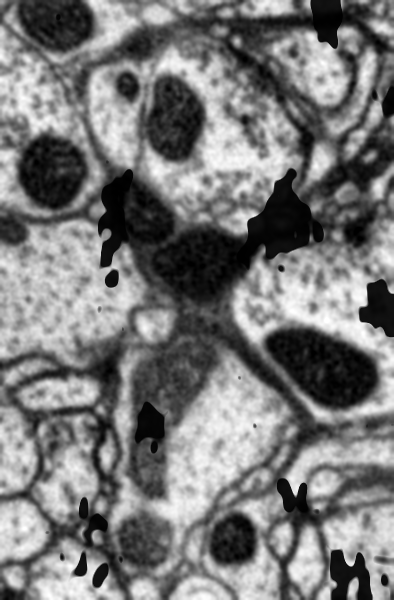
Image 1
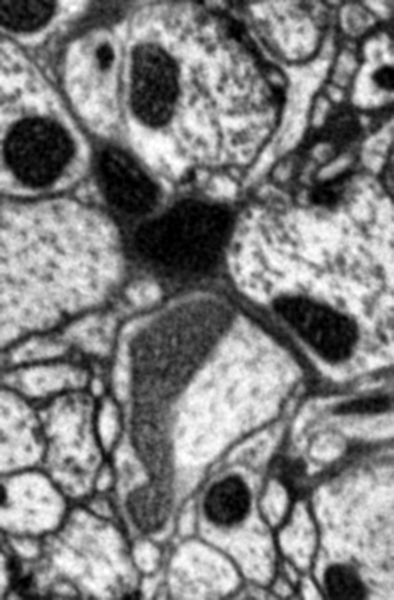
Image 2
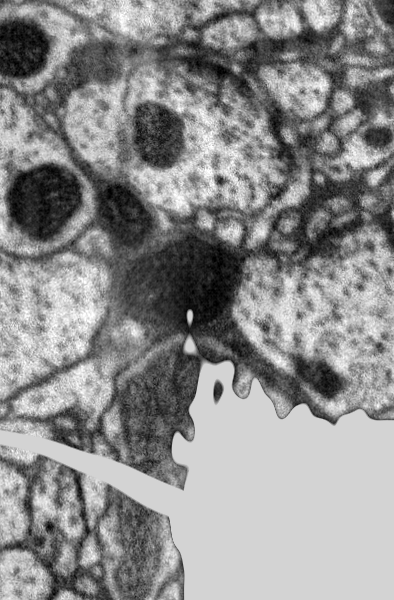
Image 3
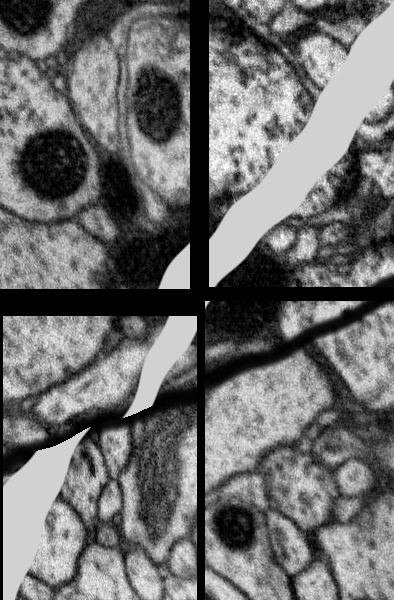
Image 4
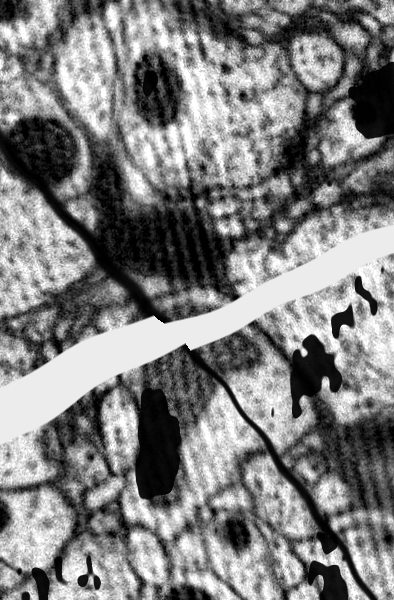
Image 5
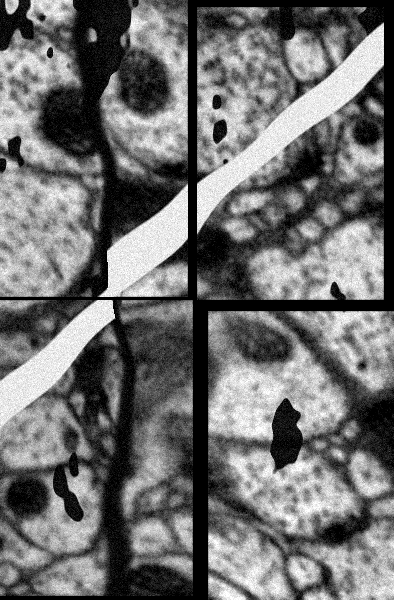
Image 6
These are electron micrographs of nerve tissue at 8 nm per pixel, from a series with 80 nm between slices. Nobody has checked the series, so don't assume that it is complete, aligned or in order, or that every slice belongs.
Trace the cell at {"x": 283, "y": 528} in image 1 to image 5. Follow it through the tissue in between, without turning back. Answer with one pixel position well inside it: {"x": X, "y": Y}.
{"x": 289, "y": 570}

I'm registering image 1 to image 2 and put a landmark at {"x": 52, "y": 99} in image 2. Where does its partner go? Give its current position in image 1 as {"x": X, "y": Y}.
{"x": 76, "y": 120}

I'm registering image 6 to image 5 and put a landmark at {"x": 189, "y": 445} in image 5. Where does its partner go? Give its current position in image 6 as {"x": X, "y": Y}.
{"x": 161, "y": 421}

